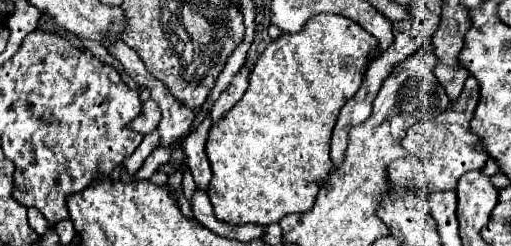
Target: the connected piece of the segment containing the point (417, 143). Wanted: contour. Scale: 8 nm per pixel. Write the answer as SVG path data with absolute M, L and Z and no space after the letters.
M473 76L467 78L465 88L457 102L429 122L415 122L407 128L407 136L401 140L401 146L407 150L405 158L397 158L389 164L389 182L391 190L397 194L403 192L447 192L455 190L459 178L469 172L485 166L489 154L481 148L481 138L469 130L469 120L473 118L473 104L479 100L479 84Z

